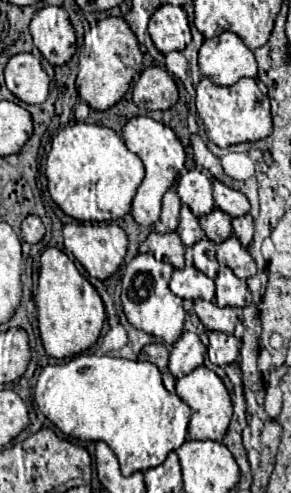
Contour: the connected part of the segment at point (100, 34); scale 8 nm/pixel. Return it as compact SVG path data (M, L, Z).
M106 18L96 24L94 30L90 30L84 38L84 46L78 54L78 76L76 76L76 88L80 98L92 108L92 110L108 110L116 102L122 100L122 96L128 92L132 78L142 70L142 52L138 48L138 40L126 20L122 18Z

